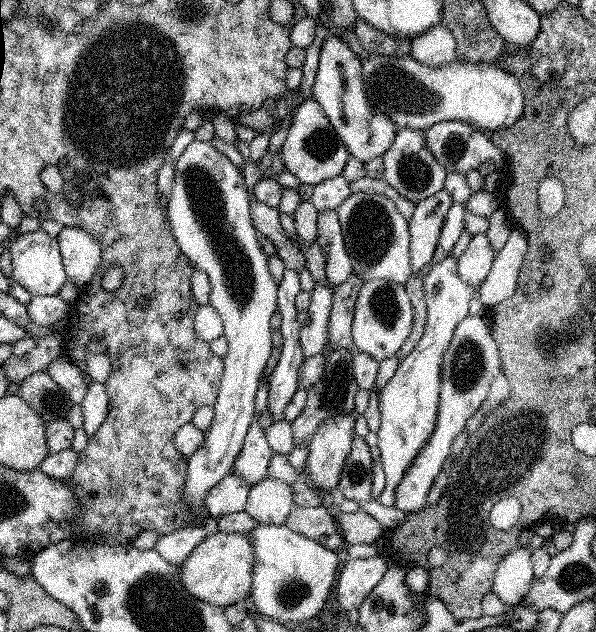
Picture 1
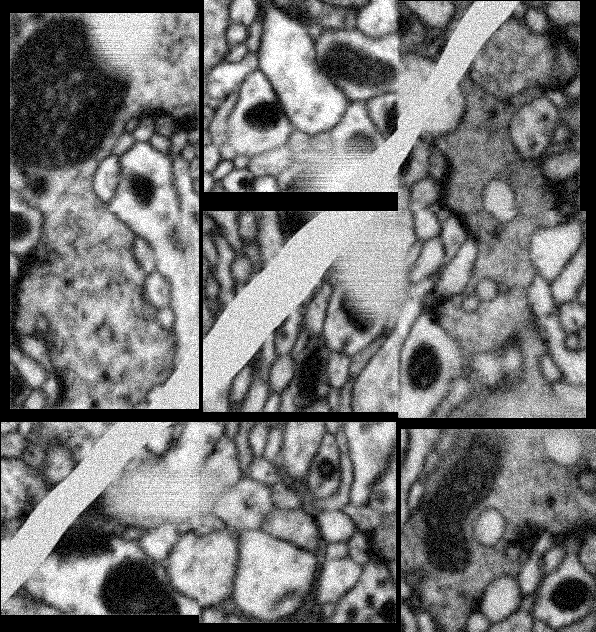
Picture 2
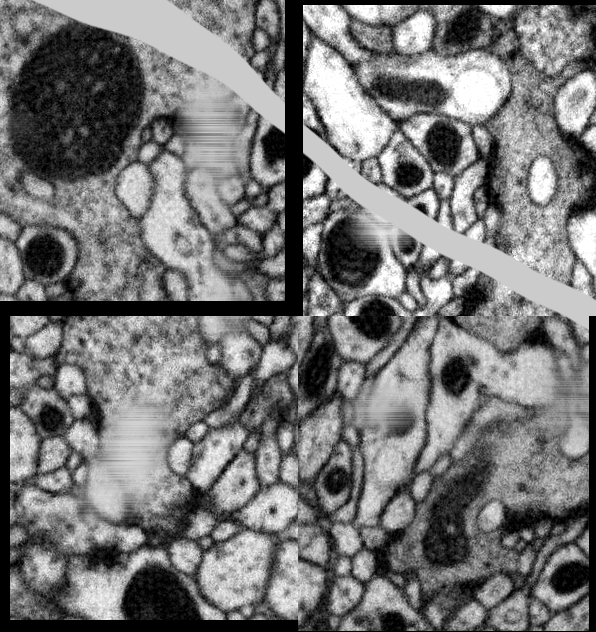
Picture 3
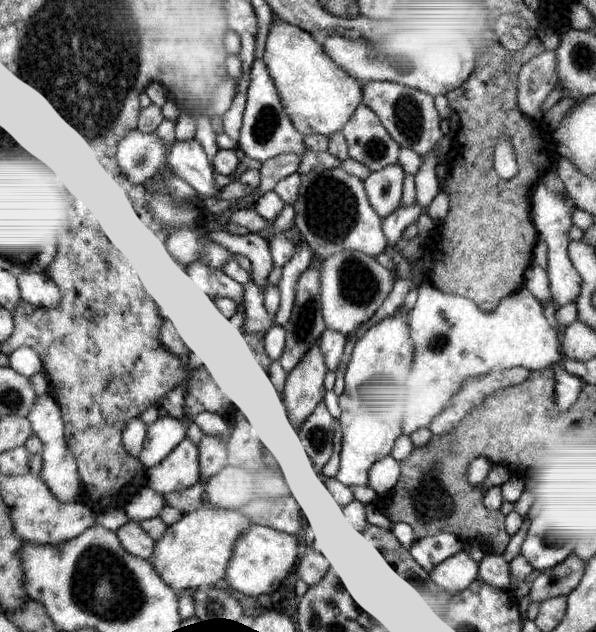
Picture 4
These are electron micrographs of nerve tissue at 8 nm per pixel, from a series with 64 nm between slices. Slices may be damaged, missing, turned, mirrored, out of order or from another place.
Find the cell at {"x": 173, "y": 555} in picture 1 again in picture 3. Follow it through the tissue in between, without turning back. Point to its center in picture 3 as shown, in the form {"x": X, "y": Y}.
{"x": 186, "y": 556}

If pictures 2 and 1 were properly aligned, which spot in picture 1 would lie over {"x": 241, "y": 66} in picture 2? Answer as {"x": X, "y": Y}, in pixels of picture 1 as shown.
{"x": 298, "y": 93}

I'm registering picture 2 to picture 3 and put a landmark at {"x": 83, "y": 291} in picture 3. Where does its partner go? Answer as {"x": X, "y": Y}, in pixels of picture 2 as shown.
{"x": 56, "y": 261}

